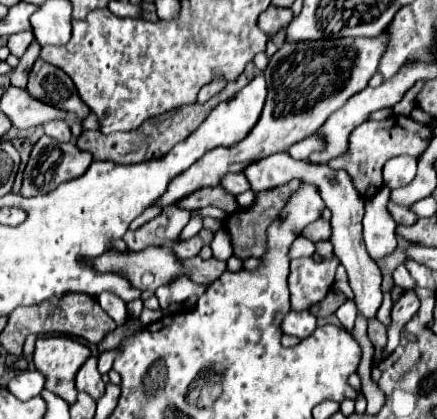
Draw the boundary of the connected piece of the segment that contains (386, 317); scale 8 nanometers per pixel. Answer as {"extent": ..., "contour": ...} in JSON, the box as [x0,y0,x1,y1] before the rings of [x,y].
{"extent":[377,291,392,327],"contour":[[[390,291],[384,292],[383,302],[377,312],[377,319],[386,327],[391,324],[392,305]]]}

